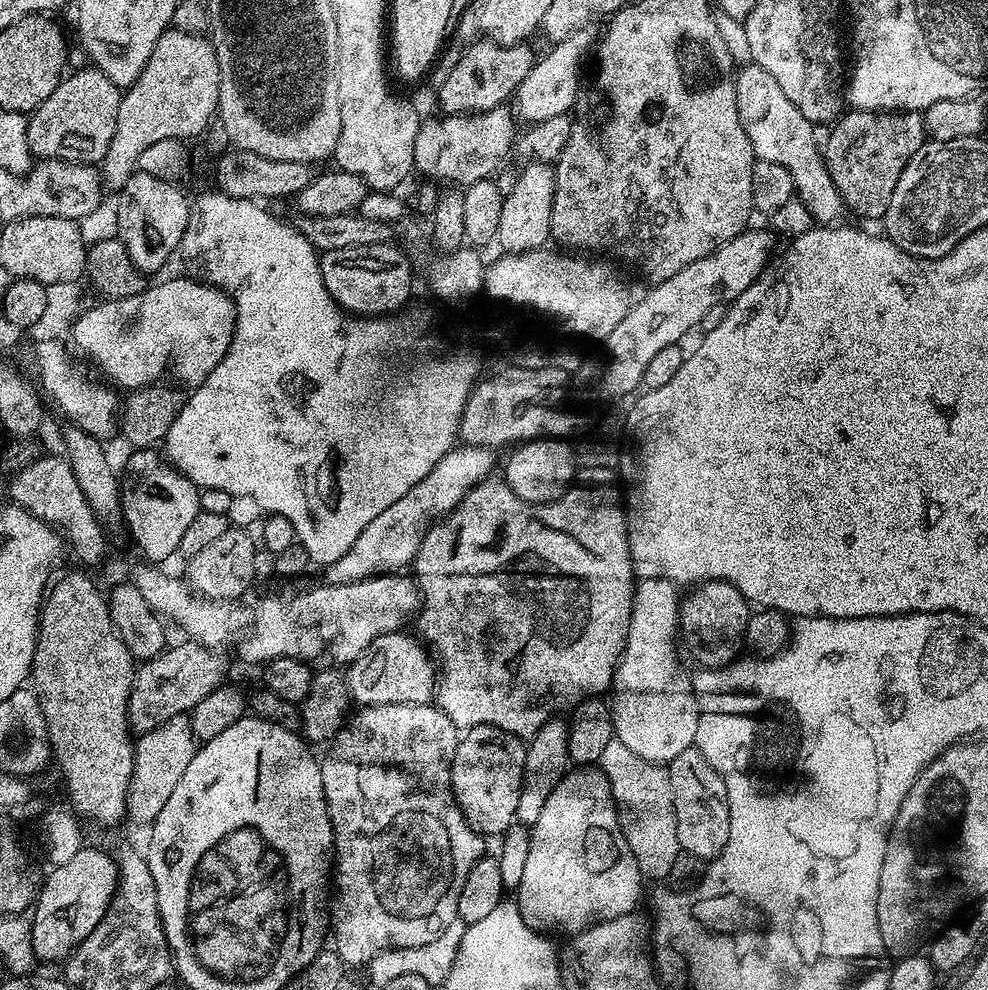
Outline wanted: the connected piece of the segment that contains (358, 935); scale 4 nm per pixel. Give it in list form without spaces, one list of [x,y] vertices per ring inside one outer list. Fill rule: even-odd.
[[[414,704],[361,707],[359,711],[336,733],[327,745],[324,760],[322,756],[319,761],[334,849],[330,932],[336,935],[334,951],[348,966],[363,965],[386,951],[434,942],[456,919],[456,892],[462,894],[462,882],[485,855],[486,844],[485,837],[468,825],[452,797],[452,759],[458,729],[444,712],[435,706]],[[392,872],[396,872],[396,908],[412,904],[416,912],[396,912],[396,916],[384,912],[384,908],[392,908]]]

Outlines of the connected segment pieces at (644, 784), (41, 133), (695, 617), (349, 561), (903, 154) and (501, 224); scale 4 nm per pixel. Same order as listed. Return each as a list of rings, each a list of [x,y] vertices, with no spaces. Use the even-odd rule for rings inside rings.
[[[614,738],[606,745],[606,750],[602,750],[598,768],[610,782],[620,829],[630,846],[630,854],[634,854],[634,862],[638,862],[641,877],[645,881],[666,879],[676,859],[682,856],[667,767],[663,763],[634,754],[630,746]]]
[[[87,66],[72,77],[61,79],[60,85],[31,113],[28,121],[28,147],[33,157],[40,160],[62,160],[67,164],[87,164],[89,166],[99,165],[103,160],[110,142],[114,138],[114,126],[118,122],[118,106],[122,90],[114,82],[106,78],[94,66]]]
[[[706,580],[695,585],[678,604],[678,636],[683,651],[685,648],[701,669],[728,667],[737,659],[736,651],[742,648],[749,615],[750,605],[744,595],[724,580]]]
[[[467,446],[453,447],[452,451],[443,456],[434,466],[432,473],[422,482],[418,482],[394,506],[386,506],[362,534],[338,558],[338,562],[327,565],[327,583],[357,584],[360,580],[371,580],[373,576],[400,574],[415,560],[426,534],[437,520],[448,516],[466,498],[470,490],[489,479],[492,467],[496,464],[497,453],[491,448],[469,448]]]
[[[855,110],[846,112],[827,129],[829,132],[828,137],[824,140],[824,148],[822,144],[822,161],[843,200],[845,209],[849,213],[857,212],[858,215],[864,216],[872,208],[872,199],[875,198],[876,191],[884,183],[887,185],[889,182],[895,181],[900,174],[900,169],[904,166],[905,160],[926,142],[926,132],[921,121],[917,117],[915,120],[912,117],[915,115],[912,114],[905,115],[908,117],[903,120],[900,117],[903,115],[890,112],[858,112]]]
[[[525,163],[520,177],[512,184],[512,189],[507,189],[504,201],[502,202],[502,219],[498,222],[498,234],[496,240],[504,247],[503,251],[508,254],[517,252],[535,252],[549,243],[552,227],[550,226],[550,214],[554,206],[554,190],[556,189],[556,173],[547,163]]]

